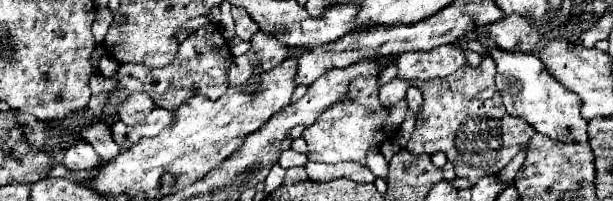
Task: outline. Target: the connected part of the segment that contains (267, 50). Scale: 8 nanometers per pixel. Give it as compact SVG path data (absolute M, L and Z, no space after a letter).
M262 31L252 35L250 51L254 51L254 57L260 59L264 71L280 65L288 55L288 47L282 41L272 37L272 33L262 33Z

